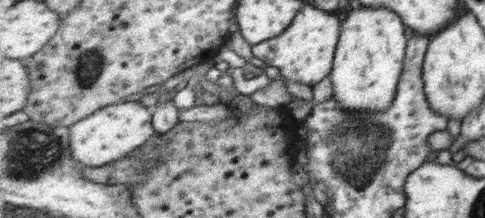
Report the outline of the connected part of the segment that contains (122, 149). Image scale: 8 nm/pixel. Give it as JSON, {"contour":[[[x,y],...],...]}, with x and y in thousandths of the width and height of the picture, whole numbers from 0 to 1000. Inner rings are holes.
{"contour":[[[258,463],[219,486],[169,555],[144,569],[146,587],[140,592],[151,725],[175,752],[173,766],[206,766],[233,752],[241,734],[258,734],[256,716],[291,679],[311,624],[324,619],[313,518],[311,491],[295,486],[287,463]]]}

